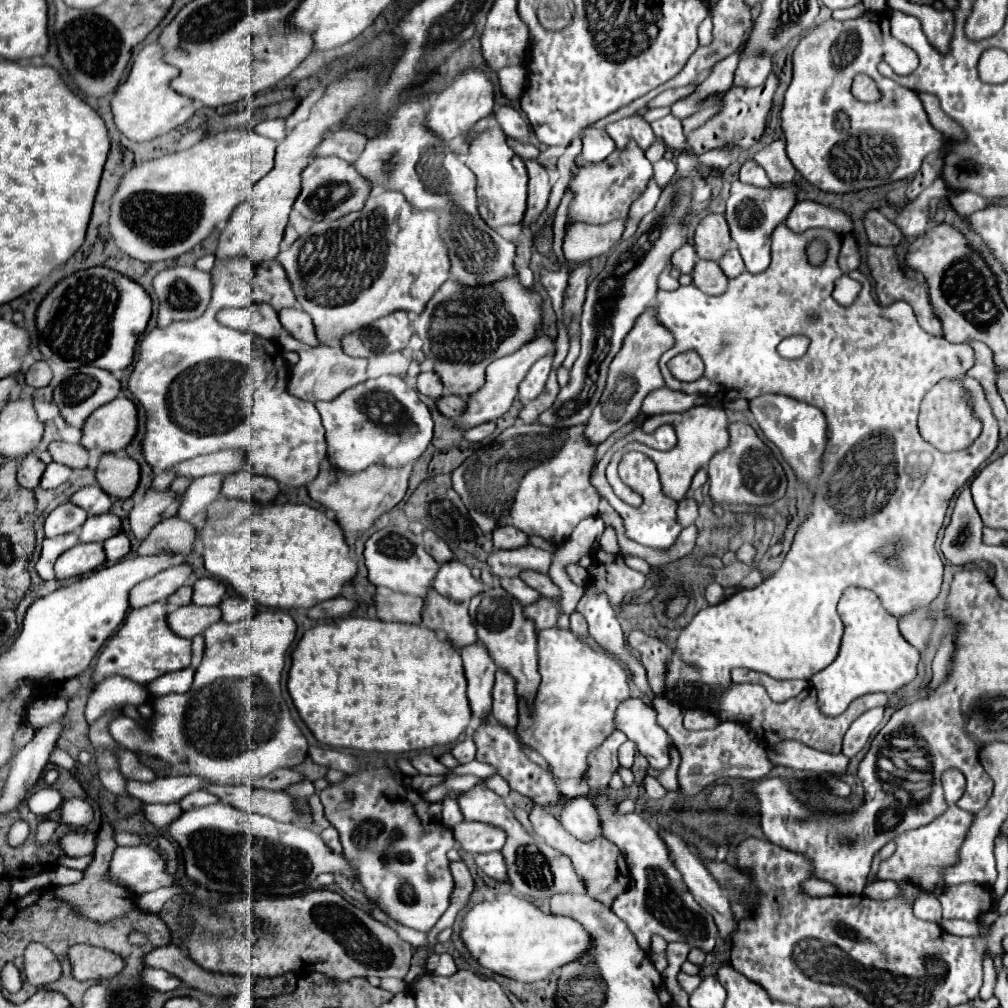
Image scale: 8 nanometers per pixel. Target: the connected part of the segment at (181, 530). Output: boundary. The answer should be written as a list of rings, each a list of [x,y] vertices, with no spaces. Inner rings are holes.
[[[170,516],[168,520],[162,520],[152,528],[152,534],[140,544],[137,552],[141,556],[150,556],[166,552],[180,552],[188,554],[196,540],[196,528],[180,520],[180,516]]]

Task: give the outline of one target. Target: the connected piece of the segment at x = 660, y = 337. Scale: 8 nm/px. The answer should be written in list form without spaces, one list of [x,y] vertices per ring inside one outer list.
[[[652,312],[642,314],[632,332],[626,336],[622,350],[616,354],[616,358],[610,364],[610,372],[608,372],[608,384],[606,390],[600,398],[600,404],[594,408],[588,424],[584,426],[584,436],[590,444],[600,444],[604,442],[610,434],[614,434],[616,430],[624,428],[632,416],[636,416],[640,412],[642,400],[656,388],[664,388],[664,378],[662,372],[658,368],[658,360],[662,356],[662,352],[666,352],[674,340],[674,336],[656,322],[656,318],[652,316]]]

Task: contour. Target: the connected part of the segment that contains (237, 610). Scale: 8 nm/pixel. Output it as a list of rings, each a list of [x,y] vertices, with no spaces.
[[[246,596],[224,598],[218,608],[222,610],[222,620],[224,622],[238,622],[242,618],[248,618],[254,612],[254,604]]]

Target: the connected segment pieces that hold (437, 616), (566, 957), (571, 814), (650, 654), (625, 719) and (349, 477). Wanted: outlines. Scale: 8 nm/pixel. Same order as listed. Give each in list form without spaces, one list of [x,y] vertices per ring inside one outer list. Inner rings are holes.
[[[436,590],[428,594],[428,604],[422,614],[422,626],[438,632],[440,636],[444,632],[446,640],[456,650],[478,642],[476,628],[468,616],[468,604],[454,604],[452,600],[440,596]]]
[[[498,894],[494,900],[484,900],[470,908],[462,920],[460,938],[480,966],[518,982],[542,980],[554,968],[582,956],[590,948],[588,934],[576,920],[542,912],[514,894]]]
[[[586,796],[564,798],[558,820],[564,826],[564,830],[568,830],[580,840],[594,840],[602,834],[596,808],[592,806],[592,802],[588,802]]]
[[[632,632],[628,644],[640,652],[640,662],[648,672],[648,682],[656,696],[666,694],[666,674],[668,674],[668,644],[646,636],[644,632]]]
[[[630,696],[616,712],[616,728],[638,746],[638,752],[648,758],[652,768],[662,770],[668,766],[668,734],[656,724],[656,712],[642,698]]]
[[[324,460],[320,464],[318,476],[308,484],[308,494],[324,508],[334,510],[338,514],[346,540],[350,546],[354,546],[354,540],[360,532],[368,530],[380,514],[392,510],[406,496],[412,466],[414,464],[406,464],[400,468],[384,468],[382,464],[372,464],[362,472],[344,472],[332,462]]]

